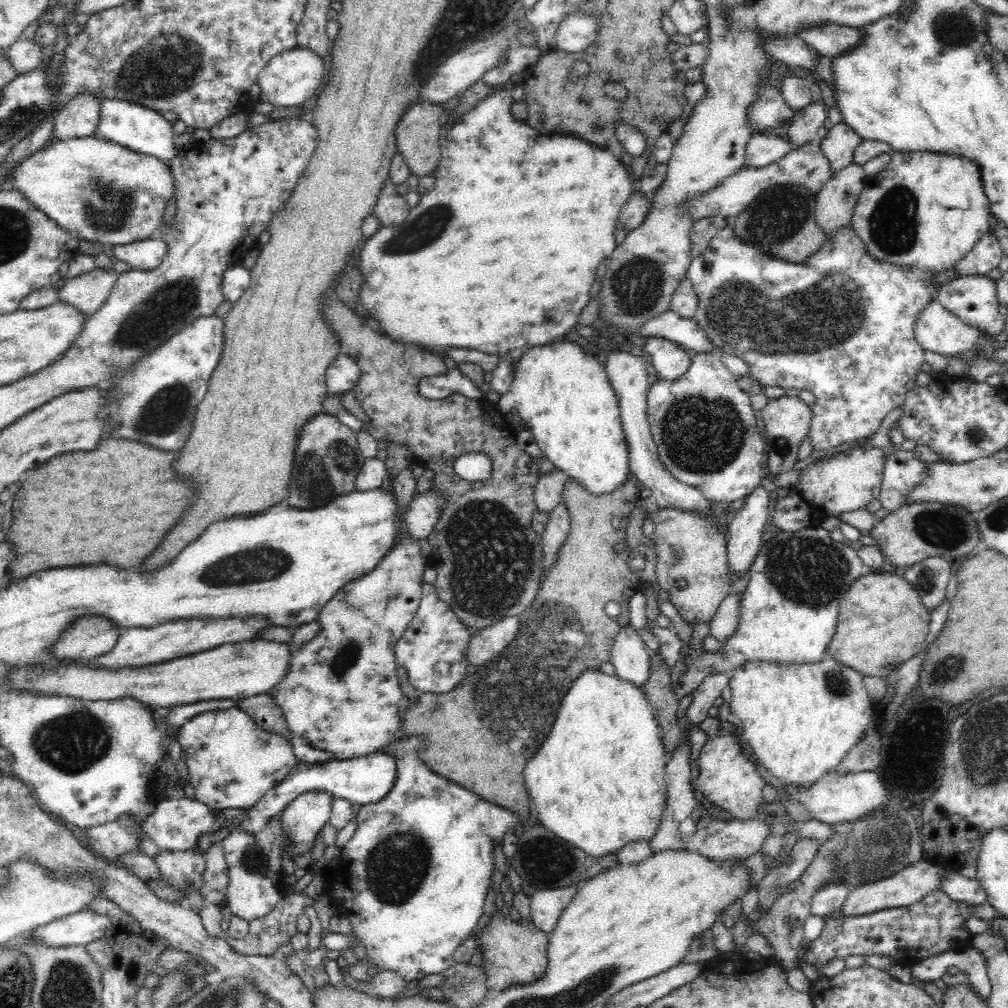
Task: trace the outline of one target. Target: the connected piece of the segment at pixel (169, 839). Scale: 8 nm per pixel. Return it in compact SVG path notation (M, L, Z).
M164 799L157 802L154 812L140 822L140 827L142 827L144 836L152 838L158 848L164 850L194 850L196 848L196 838L200 834L218 832L226 824L224 818L216 817L212 811L213 809L208 808L206 804L202 804L195 799Z

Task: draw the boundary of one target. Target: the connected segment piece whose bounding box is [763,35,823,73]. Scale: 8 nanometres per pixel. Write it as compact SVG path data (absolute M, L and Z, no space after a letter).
M786 35L782 37L770 37L764 44L766 52L773 56L773 60L780 60L784 64L794 68L805 68L816 73L816 68L823 57L800 37Z

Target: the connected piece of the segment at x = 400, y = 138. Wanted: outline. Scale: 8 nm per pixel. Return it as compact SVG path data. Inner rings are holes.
M420 99L414 103L397 124L397 152L402 155L408 165L409 173L415 183L426 176L435 176L440 162L440 136L443 127L440 125L440 115L443 114L443 104L430 103Z

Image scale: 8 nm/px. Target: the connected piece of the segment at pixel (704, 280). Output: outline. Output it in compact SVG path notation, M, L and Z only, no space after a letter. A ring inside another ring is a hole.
M732 224L726 230L721 231L710 242L710 246L703 250L702 254L693 257L687 272L687 278L690 279L692 289L698 297L695 321L700 325L700 328L714 343L714 346L720 348L723 353L734 354L734 356L742 358L750 366L750 374L758 385L780 387L784 390L796 388L808 390L814 394L816 402L811 406L811 426L809 428L810 444L814 452L828 451L840 446L840 444L851 444L870 437L880 428L886 414L898 407L898 404L902 404L906 394L904 385L908 380L915 378L915 374L920 371L920 365L924 363L924 349L917 343L914 325L918 319L918 314L937 295L938 289L930 283L932 273L912 269L912 267L894 266L870 257L850 226L844 227L833 237L828 237L829 243L822 246L819 252L810 256L804 264L794 264L786 260L766 256L758 248L742 244L742 240L738 240L734 236Z

